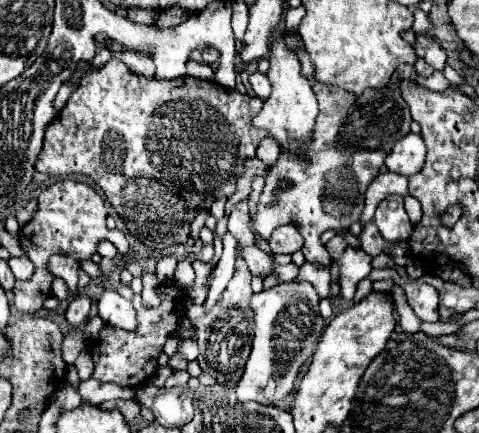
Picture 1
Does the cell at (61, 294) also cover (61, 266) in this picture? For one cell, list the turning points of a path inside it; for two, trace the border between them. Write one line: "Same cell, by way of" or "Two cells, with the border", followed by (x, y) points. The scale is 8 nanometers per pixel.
Two cells, with the border (55, 278), (61, 278), (62, 280), (64, 280), (64, 282), (68, 284), (70, 290), (73, 293)

